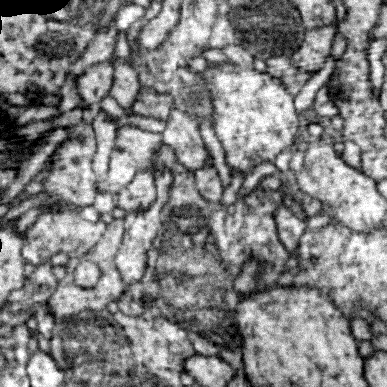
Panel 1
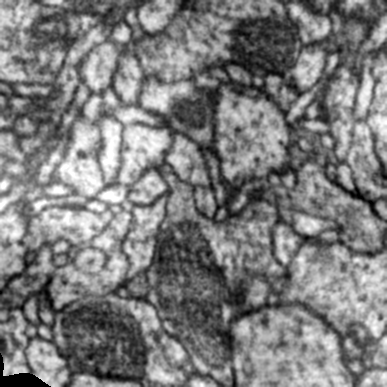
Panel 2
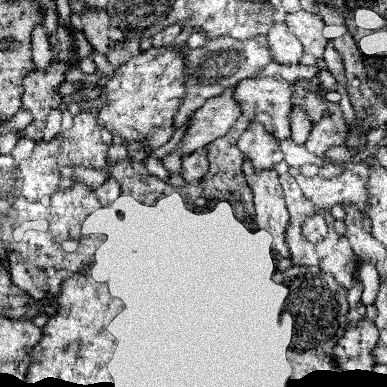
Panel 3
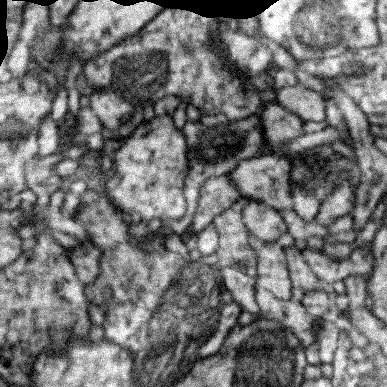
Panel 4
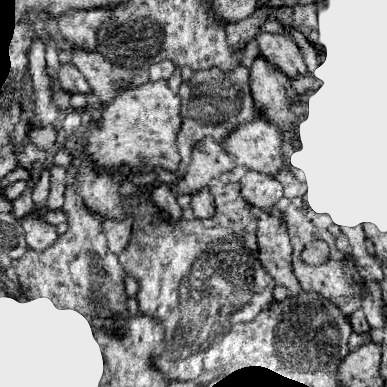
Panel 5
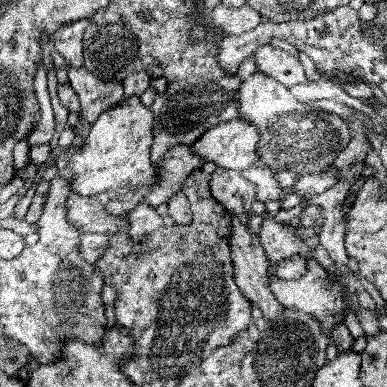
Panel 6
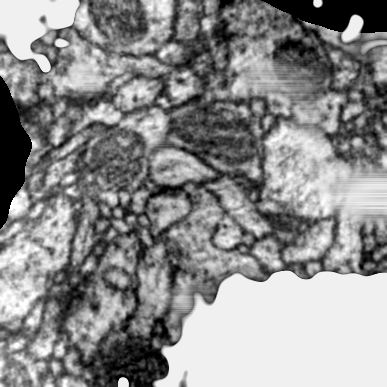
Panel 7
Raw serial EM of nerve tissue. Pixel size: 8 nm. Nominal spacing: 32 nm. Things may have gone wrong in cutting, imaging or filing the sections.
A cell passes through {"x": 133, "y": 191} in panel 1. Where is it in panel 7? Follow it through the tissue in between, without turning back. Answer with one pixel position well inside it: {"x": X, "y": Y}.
{"x": 164, "y": 209}

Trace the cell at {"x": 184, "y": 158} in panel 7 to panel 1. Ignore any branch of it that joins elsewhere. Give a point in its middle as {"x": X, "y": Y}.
{"x": 136, "y": 151}

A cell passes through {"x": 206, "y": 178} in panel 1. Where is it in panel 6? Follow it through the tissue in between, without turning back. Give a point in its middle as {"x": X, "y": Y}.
{"x": 178, "y": 207}

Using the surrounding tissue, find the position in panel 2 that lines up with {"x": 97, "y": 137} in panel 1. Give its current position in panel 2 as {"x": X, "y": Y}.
{"x": 103, "y": 131}

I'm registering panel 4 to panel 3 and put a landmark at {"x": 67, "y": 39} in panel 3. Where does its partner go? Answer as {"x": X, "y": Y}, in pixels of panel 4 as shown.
{"x": 74, "y": 118}

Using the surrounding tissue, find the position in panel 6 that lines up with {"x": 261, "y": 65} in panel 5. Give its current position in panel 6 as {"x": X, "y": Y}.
{"x": 258, "y": 74}

